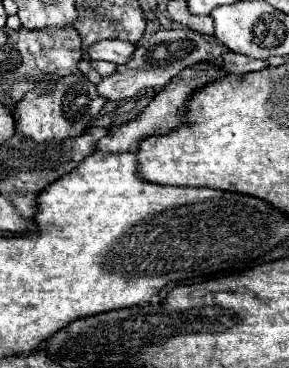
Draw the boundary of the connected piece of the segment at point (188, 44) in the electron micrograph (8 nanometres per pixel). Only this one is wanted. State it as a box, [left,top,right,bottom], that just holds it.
[98,28,228,102]

